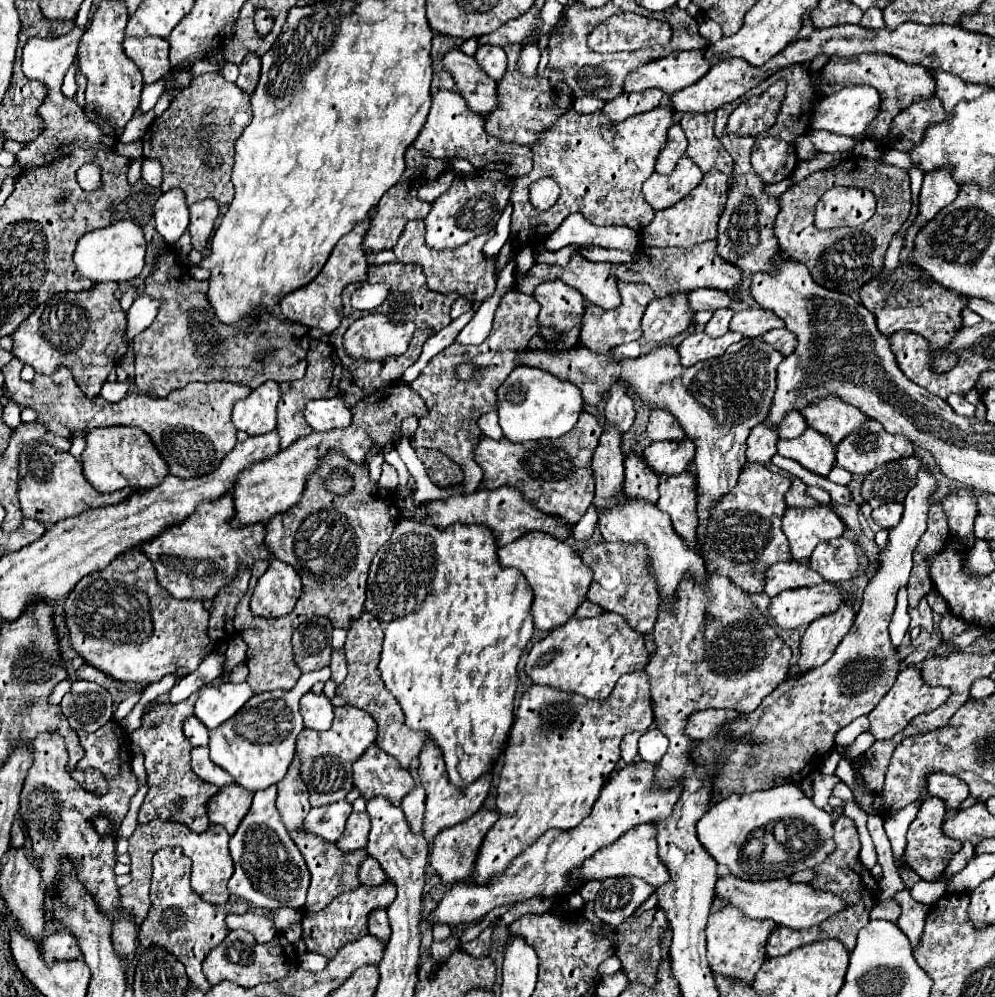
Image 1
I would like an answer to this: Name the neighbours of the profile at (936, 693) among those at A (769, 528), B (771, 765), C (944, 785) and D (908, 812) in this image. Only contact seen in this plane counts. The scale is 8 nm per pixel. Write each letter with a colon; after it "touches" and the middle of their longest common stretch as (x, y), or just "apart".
A: apart
B: touches (887, 691)
C: apart
D: apart

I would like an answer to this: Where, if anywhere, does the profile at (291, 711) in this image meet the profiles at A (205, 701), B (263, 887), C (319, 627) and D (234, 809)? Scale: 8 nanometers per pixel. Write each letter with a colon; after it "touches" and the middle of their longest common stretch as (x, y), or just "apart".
A: touches (231, 716)
B: touches (264, 788)
C: touches (315, 670)
D: touches (244, 788)

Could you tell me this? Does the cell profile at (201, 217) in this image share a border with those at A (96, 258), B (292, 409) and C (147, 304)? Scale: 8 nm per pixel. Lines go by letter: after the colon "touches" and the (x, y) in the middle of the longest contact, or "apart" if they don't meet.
A: apart
B: apart
C: apart

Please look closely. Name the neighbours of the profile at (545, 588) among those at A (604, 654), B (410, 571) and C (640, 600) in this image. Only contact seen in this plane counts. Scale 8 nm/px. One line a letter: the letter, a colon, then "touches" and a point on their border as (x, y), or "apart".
A: touches (561, 625)
B: touches (525, 580)
C: touches (592, 575)

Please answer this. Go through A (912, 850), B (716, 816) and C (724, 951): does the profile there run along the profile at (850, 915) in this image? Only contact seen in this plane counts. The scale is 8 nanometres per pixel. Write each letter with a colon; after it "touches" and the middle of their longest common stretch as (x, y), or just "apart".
A: apart
B: touches (834, 844)
C: touches (766, 942)

